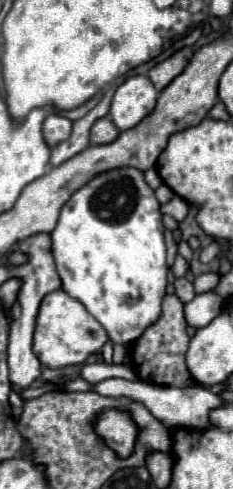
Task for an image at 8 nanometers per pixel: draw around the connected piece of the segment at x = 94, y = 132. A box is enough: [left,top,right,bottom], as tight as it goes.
[91,118,119,144]

